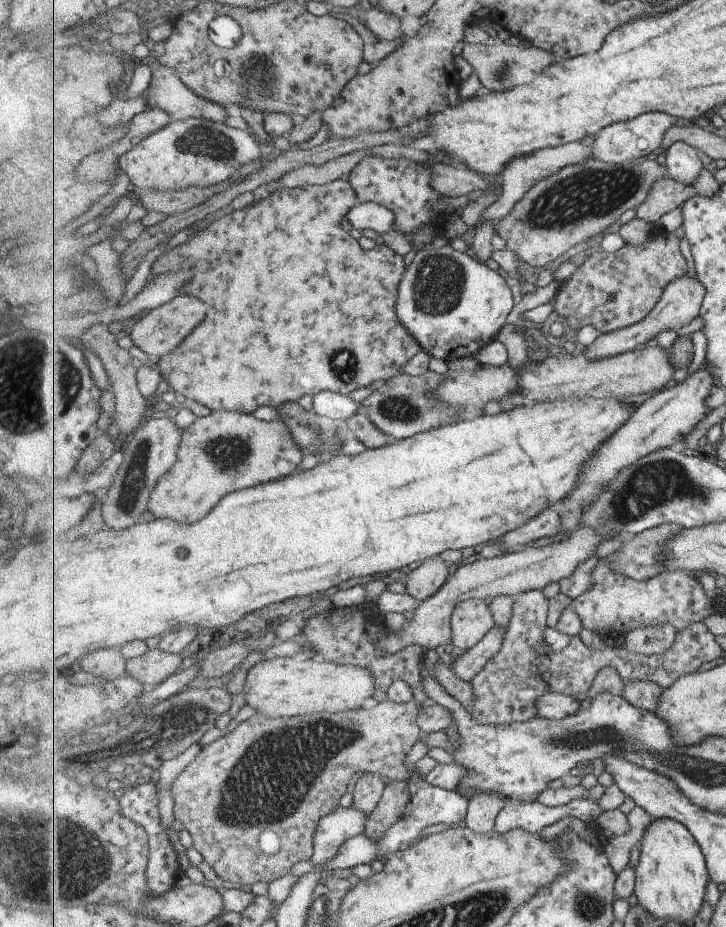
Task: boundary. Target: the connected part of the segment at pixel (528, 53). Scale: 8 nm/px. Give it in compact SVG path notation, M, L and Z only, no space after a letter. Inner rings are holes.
M464 43L461 56L471 65L473 72L481 80L482 85L489 90L511 90L521 84L531 84L547 66L553 64L555 54L537 46L521 46L500 43L496 46Z

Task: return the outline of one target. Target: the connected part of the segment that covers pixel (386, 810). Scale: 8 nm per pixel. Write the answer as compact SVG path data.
M410 780L391 781L375 812L368 818L365 836L371 842L383 842L387 832L401 820L411 803Z

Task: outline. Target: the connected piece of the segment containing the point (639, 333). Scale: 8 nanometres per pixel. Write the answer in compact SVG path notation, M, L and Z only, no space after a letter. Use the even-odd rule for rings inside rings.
M697 275L683 276L683 278L675 280L663 292L658 306L646 319L611 333L603 333L592 344L589 344L589 346L579 348L579 351L583 353L583 356L587 356L589 360L603 360L603 358L613 358L639 349L639 346L642 347L644 346L643 344L651 342L651 340L657 338L665 330L681 330L683 326L691 324L695 318L701 315L705 294L707 294L707 288L703 286L703 282L697 278Z

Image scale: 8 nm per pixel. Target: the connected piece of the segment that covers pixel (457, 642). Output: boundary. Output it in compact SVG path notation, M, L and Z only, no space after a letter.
M483 599L461 602L453 610L451 640L457 652L477 646L495 627L495 620Z

